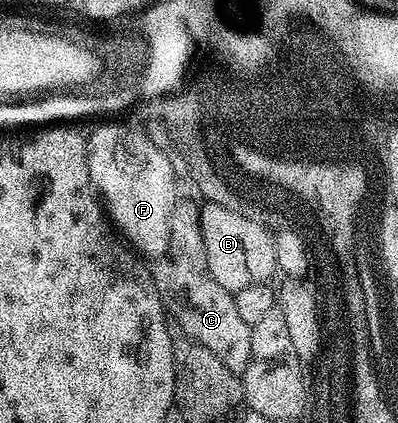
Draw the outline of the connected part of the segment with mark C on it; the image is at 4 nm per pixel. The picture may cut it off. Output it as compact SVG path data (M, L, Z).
M194 221L183 222L180 226L178 223L177 232L172 233L166 254L154 266L153 293L159 299L166 317L183 329L180 330L182 337L191 338L213 352L213 356L220 358L229 372L242 375L244 368L253 361L249 348L251 328L237 313L234 293L221 288L221 284L217 284L217 280L213 280L207 271L203 241Z

